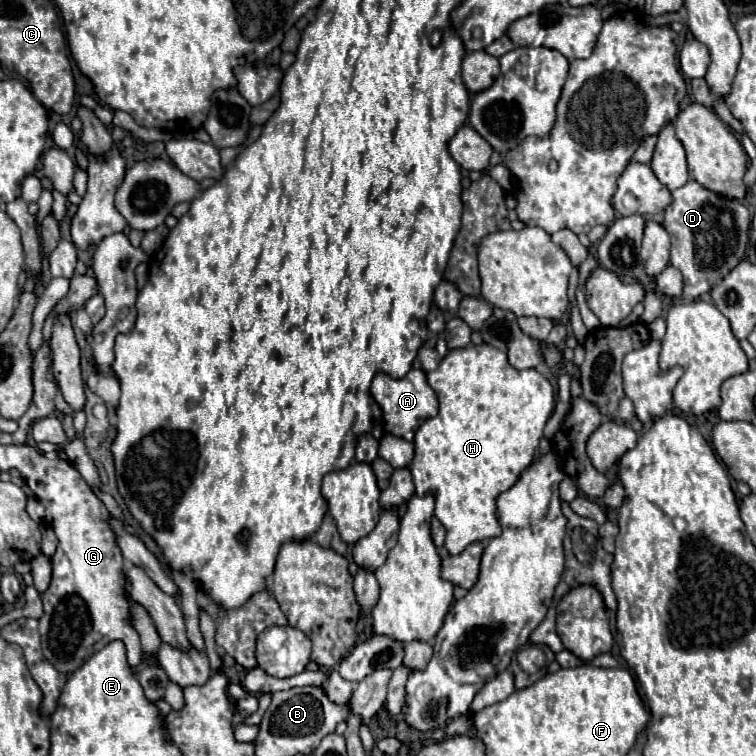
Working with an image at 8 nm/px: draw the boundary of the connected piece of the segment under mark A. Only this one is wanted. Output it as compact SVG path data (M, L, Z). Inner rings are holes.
M411 369L403 379L393 379L385 373L377 373L371 385L371 393L377 401L377 405L381 407L383 413L383 421L385 421L385 431L393 437L403 437L407 441L413 439L417 427L429 419L437 415L439 403L437 403L437 395L435 391L429 387L425 373L421 369Z

